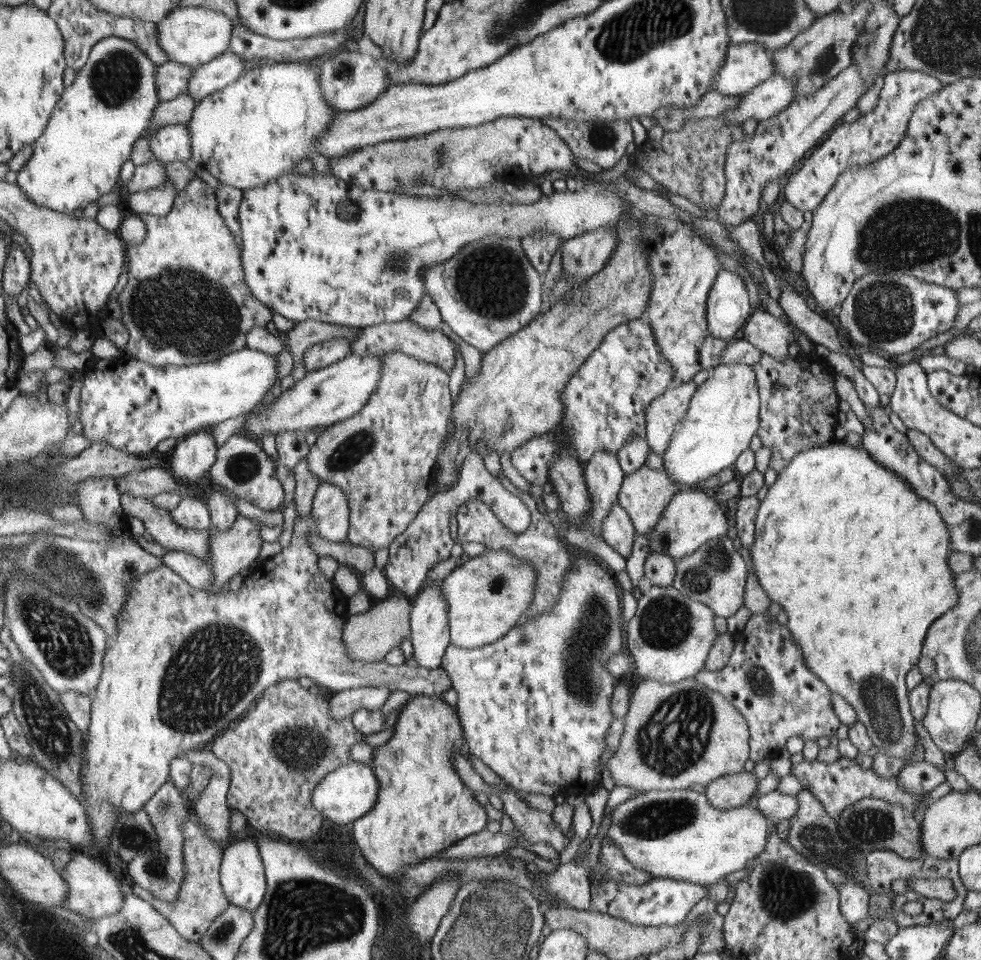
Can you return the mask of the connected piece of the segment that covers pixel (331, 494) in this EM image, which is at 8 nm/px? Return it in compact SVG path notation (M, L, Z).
M320 483L312 503L312 528L331 542L347 541L350 526L350 500L340 486Z

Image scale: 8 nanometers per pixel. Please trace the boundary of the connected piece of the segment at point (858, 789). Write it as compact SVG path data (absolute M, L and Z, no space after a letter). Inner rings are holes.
M842 757L836 760L836 762L832 762L832 764L818 762L817 759L814 761L804 760L800 764L792 766L791 774L800 780L806 787L805 790L811 793L813 798L816 798L816 801L820 802L829 817L834 818L834 820L842 813L842 810L860 801L862 798L876 798L889 803L898 803L908 811L913 811L915 804L924 804L920 800L926 796L907 794L897 786L896 778L885 780L878 777L871 768L862 770L860 766L856 765L854 759Z

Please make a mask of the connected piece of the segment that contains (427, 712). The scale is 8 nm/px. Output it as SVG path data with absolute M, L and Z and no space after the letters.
M412 695L396 719L392 737L373 751L373 758L368 763L380 786L378 802L365 817L352 824L355 843L366 861L372 863L383 878L394 878L402 866L435 857L456 841L484 831L484 826L489 824L486 810L476 802L474 791L463 782L455 768L455 759L462 754L467 756L469 753L455 706L449 705L437 695Z

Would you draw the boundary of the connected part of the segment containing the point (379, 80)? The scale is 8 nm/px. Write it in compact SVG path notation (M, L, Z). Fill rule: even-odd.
M341 49L331 54L330 59L318 67L318 83L321 86L322 96L332 108L351 111L370 105L380 93L385 93L392 84L392 78L389 77L385 63L380 60L359 51L350 52Z

